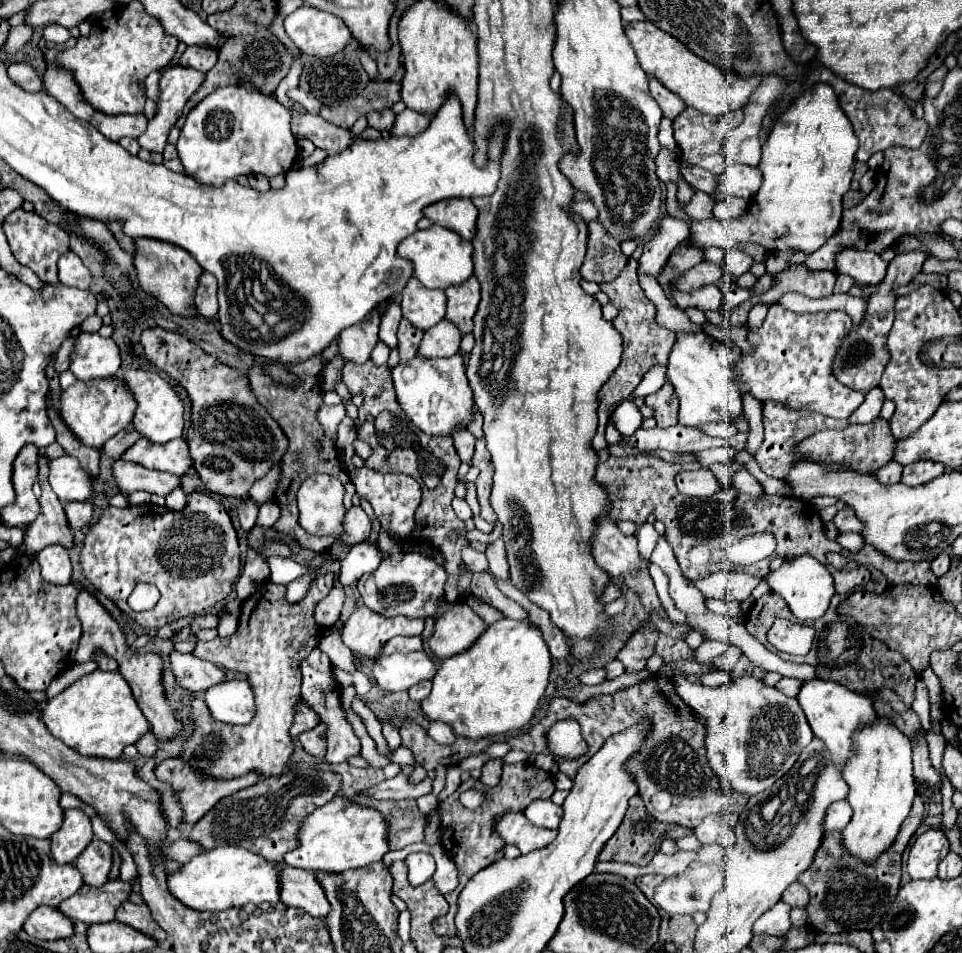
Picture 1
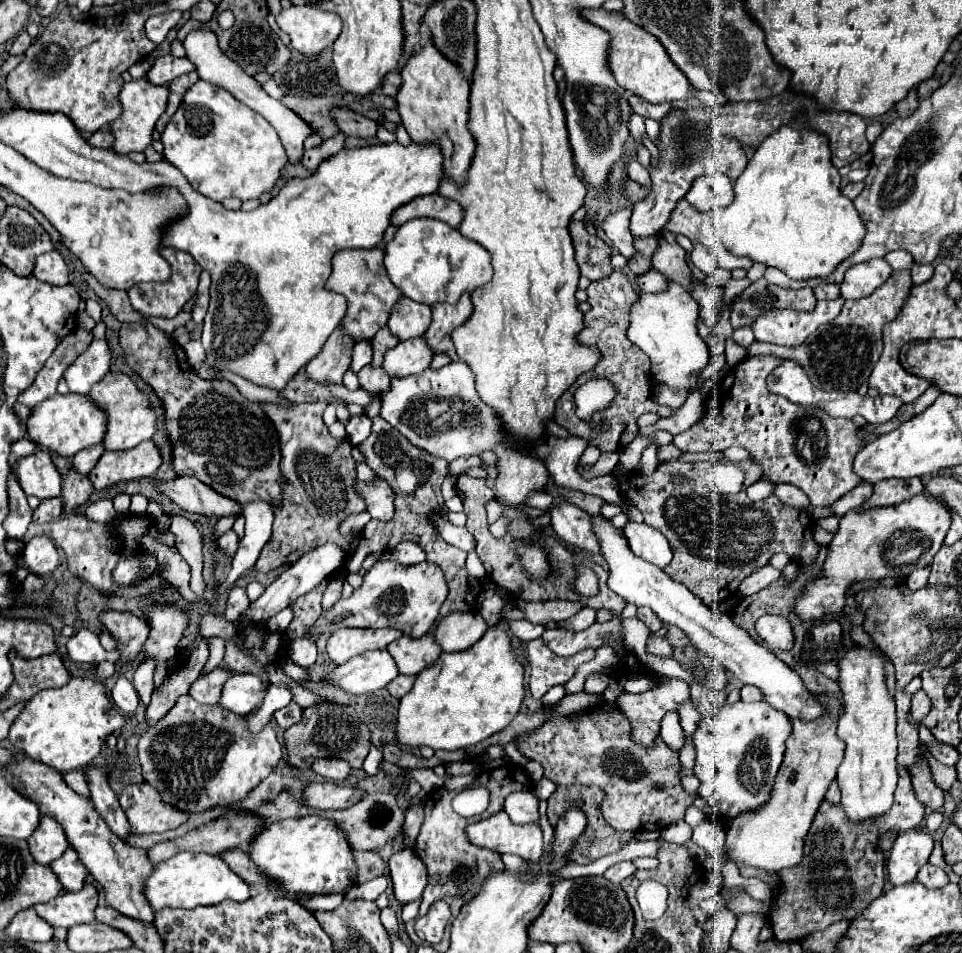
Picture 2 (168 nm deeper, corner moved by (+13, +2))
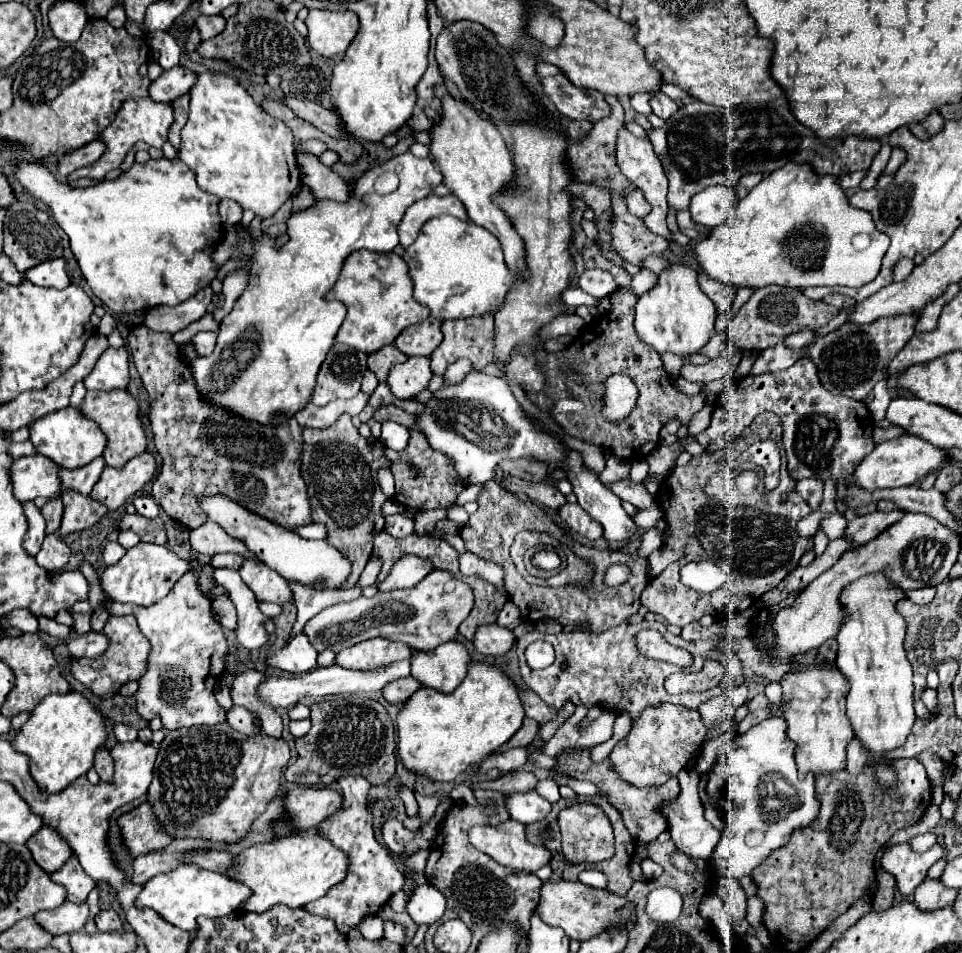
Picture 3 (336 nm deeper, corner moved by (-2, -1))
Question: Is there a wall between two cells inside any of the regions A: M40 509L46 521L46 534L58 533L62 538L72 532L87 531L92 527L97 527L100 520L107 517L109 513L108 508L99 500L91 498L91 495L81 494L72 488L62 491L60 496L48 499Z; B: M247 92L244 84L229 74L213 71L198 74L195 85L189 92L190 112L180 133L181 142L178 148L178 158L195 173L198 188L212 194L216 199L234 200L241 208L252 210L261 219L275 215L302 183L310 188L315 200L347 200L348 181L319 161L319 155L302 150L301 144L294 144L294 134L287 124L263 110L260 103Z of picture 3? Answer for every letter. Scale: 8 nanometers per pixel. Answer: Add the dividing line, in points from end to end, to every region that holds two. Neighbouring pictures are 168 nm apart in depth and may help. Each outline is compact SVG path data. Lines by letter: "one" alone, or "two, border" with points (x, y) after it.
A: two, border (60, 496), (63, 510), (58, 532)
B: two, border (296, 145), (295, 158), (302, 182)

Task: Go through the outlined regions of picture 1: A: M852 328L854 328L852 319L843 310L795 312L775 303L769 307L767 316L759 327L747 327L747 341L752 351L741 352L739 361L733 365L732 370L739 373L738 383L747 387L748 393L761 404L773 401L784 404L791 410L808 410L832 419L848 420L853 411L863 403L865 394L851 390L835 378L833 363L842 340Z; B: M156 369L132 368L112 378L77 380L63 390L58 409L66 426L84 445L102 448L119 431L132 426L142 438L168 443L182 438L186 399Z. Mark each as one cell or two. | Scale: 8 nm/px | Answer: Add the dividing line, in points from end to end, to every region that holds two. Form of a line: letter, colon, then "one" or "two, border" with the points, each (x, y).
A: one
B: two, border (120, 374), (121, 381), (133, 395), (136, 403), (131, 421), (132, 425)

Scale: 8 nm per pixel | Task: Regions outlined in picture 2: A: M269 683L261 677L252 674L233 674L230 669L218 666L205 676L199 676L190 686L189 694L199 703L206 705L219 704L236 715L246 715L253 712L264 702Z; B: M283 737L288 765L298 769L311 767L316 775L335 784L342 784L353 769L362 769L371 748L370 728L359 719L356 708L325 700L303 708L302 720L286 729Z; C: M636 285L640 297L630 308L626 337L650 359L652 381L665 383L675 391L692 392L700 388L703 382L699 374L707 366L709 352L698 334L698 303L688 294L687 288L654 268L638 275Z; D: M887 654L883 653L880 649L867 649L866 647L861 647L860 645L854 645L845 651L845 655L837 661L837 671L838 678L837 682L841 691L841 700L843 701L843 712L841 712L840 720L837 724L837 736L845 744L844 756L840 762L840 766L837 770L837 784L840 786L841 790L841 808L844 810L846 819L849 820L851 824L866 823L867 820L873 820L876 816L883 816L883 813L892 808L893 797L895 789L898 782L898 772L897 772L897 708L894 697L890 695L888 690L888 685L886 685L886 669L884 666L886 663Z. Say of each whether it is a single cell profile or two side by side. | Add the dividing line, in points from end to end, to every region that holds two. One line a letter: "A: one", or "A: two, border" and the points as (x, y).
A: two, border (232, 673), (223, 684), (219, 703)
B: two, border (312, 767), (311, 765), (318, 758), (338, 757), (343, 758), (352, 769)
C: two, border (668, 279), (667, 286), (657, 292), (640, 293)
D: one

